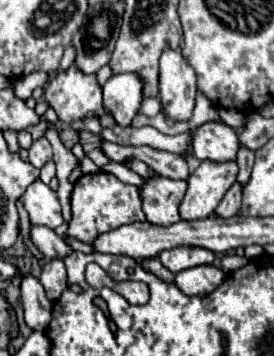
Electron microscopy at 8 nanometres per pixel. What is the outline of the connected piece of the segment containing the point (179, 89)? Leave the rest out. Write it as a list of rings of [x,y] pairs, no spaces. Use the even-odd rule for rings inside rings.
[[[165,48],[159,60],[159,96],[167,120],[189,120],[195,106],[195,72],[187,58],[173,48]]]

